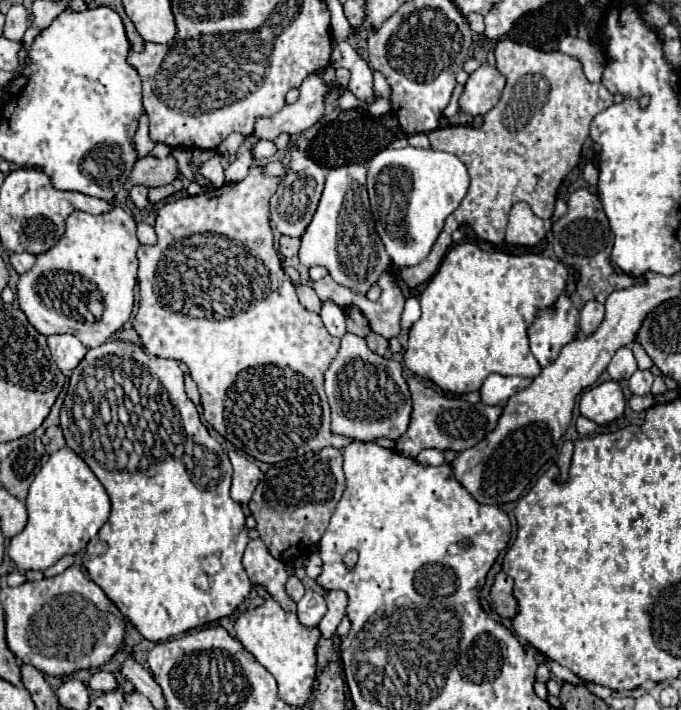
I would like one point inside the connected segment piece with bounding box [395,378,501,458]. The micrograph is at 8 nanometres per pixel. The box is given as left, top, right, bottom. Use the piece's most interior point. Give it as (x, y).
(440, 421)

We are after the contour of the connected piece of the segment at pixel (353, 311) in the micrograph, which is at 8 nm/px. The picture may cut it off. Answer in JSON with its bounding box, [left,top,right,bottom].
[345,308,369,336]

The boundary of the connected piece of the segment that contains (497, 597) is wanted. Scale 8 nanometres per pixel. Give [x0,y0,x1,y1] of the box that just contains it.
[491,572,519,620]

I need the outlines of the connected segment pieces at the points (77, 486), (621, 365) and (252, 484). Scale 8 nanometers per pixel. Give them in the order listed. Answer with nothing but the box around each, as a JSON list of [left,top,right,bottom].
[[9,448,111,572],[607,348,637,380],[229,452,263,504]]

